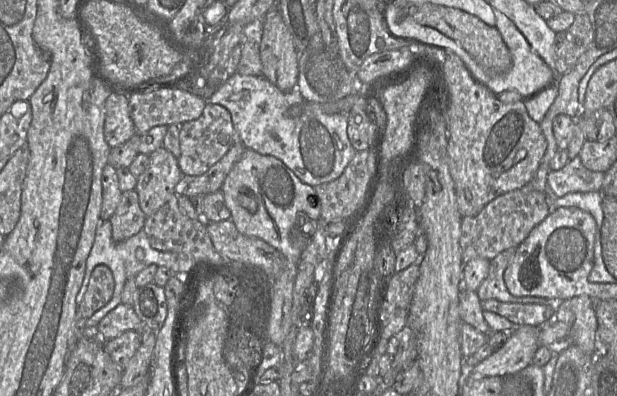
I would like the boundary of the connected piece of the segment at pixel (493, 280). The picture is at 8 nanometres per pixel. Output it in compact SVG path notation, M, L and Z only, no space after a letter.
M516 247L506 249L490 261L489 274L480 284L477 294L481 301L496 299L502 302L557 306L559 300L535 296L518 297L511 294L505 284L504 273L516 253Z

